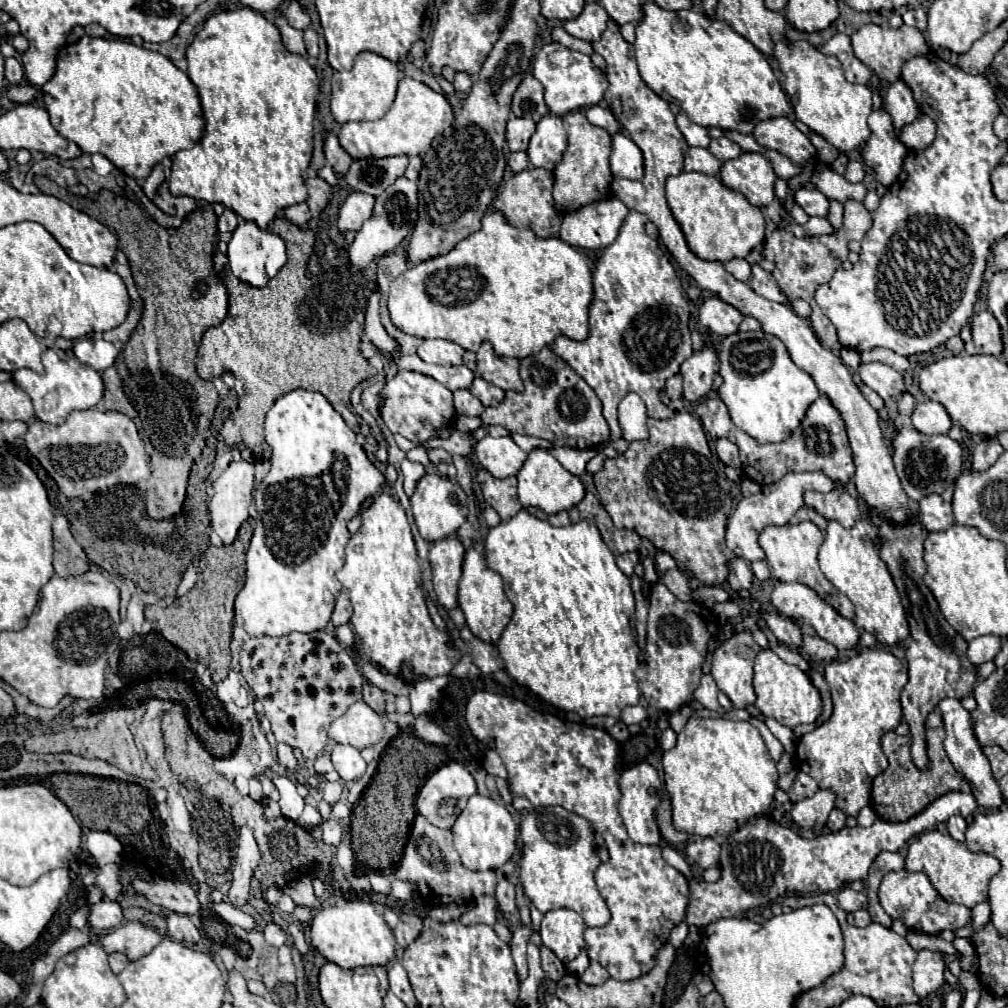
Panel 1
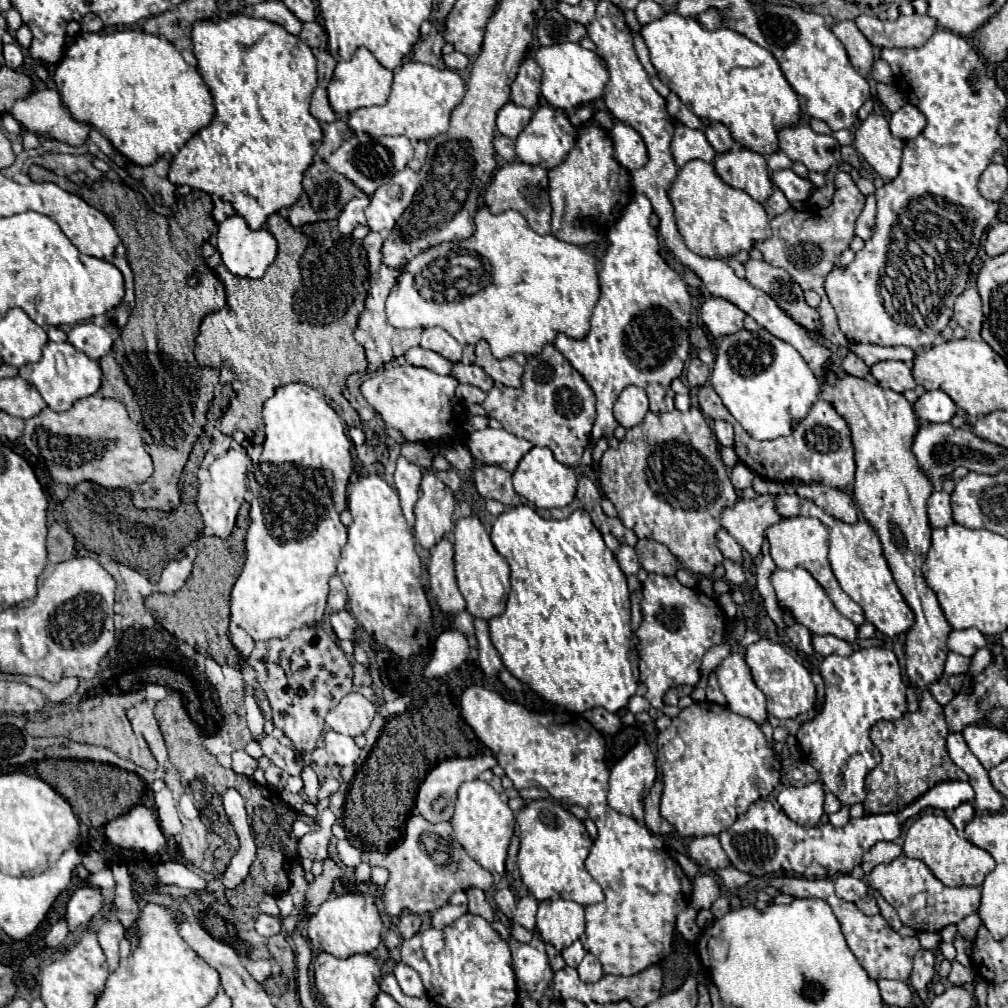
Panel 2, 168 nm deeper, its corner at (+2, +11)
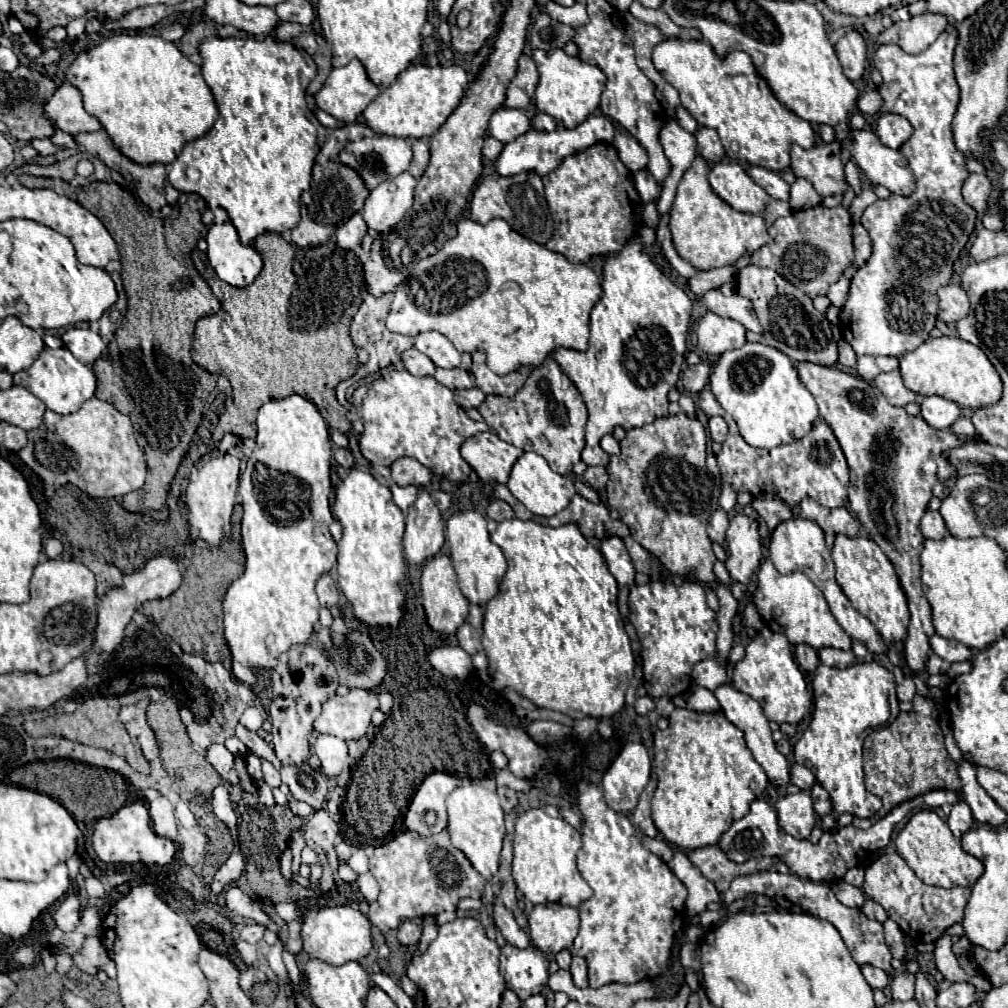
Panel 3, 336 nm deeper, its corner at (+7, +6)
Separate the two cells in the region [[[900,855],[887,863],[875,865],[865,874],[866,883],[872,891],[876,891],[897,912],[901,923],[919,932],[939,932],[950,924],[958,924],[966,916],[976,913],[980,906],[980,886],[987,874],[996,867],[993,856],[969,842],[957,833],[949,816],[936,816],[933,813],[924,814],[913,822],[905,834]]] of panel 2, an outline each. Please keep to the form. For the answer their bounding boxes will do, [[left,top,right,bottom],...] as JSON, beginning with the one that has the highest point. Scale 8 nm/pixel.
[[901,813,996,887],[865,853,981,932]]

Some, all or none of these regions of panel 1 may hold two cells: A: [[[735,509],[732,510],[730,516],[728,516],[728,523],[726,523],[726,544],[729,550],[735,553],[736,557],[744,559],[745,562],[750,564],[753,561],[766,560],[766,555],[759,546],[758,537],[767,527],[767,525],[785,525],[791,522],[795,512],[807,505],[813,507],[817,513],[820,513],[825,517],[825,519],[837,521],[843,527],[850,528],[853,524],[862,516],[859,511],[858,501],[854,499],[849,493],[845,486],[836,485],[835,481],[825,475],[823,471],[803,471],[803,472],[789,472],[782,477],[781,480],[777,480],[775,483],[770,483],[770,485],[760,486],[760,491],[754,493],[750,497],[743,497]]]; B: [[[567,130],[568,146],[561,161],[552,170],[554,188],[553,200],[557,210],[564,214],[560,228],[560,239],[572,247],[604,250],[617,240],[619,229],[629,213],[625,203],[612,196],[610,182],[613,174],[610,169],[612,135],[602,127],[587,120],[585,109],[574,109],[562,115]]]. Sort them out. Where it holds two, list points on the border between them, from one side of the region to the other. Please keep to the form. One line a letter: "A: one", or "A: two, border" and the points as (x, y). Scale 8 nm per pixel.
A: two, border (837, 485), (827, 492), (809, 489), (803, 495), (804, 504)
B: two, border (611, 196), (582, 204), (578, 208), (564, 214)

